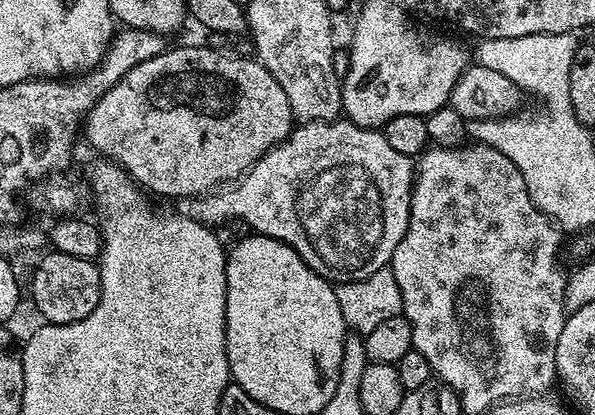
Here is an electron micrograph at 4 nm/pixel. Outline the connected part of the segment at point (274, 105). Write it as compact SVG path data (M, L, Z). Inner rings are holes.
M177 47L166 49L161 54L151 57L151 61L143 61L143 65L135 65L115 84L107 89L98 98L97 102L89 108L83 120L83 135L85 139L98 151L98 156L112 161L118 167L123 167L133 182L140 185L146 192L154 191L157 195L185 195L181 197L200 197L230 181L236 181L257 162L262 159L269 150L282 143L289 136L289 132L295 126L295 120L289 113L289 105L284 98L261 99L257 92L257 71L259 75L259 64L256 58L232 59L229 55L220 55L209 47Z

